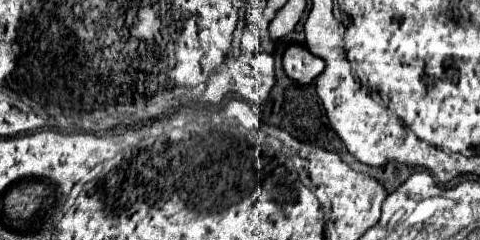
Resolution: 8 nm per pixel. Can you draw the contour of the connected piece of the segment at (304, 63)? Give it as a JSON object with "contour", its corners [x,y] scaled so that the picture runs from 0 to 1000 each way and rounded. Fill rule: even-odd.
{"contour":[[[621,175],[596,192],[588,250],[592,250],[596,308],[625,350],[650,342],[675,292],[675,250],[654,233],[633,183]]]}

